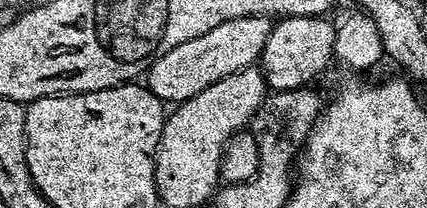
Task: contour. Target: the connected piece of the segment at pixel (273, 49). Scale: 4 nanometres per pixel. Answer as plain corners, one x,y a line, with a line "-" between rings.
282,17
272,26
270,37
259,58
270,90
304,89
334,60
337,28
324,17

